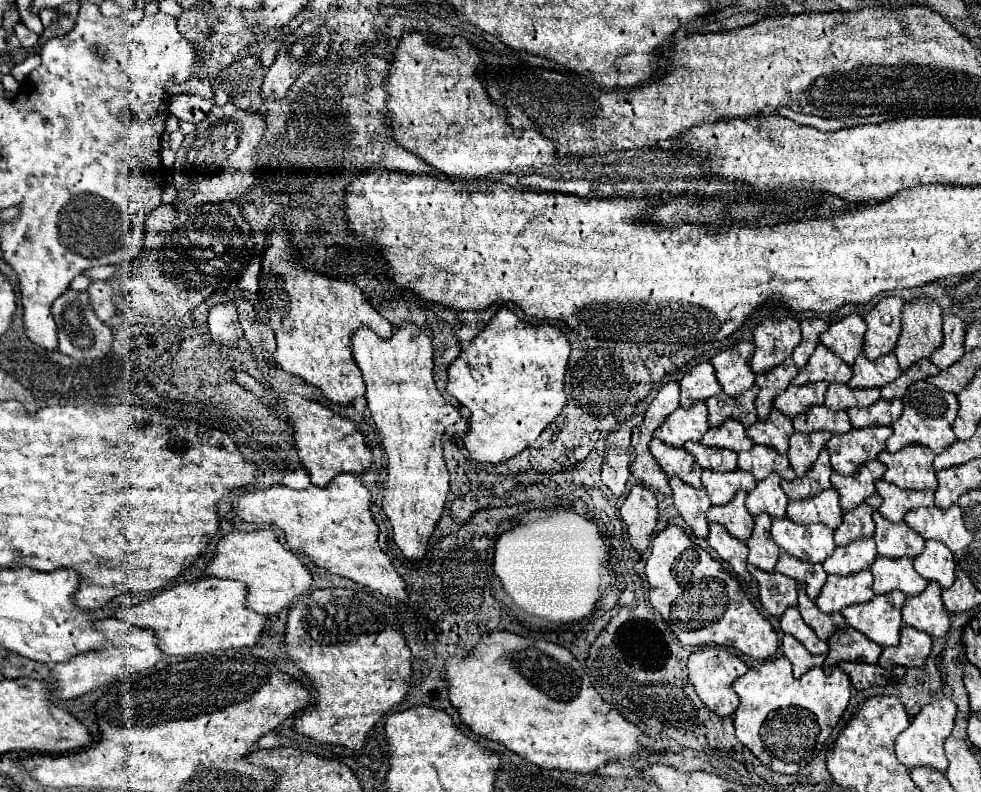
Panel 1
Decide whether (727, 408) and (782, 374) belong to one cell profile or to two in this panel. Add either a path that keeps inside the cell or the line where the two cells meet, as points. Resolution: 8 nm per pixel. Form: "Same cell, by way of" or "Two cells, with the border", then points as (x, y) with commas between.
Two cells, with the border (755, 384), (757, 384), (757, 387), (759, 387), (759, 394), (755, 399), (755, 407), (758, 413), (758, 420)

